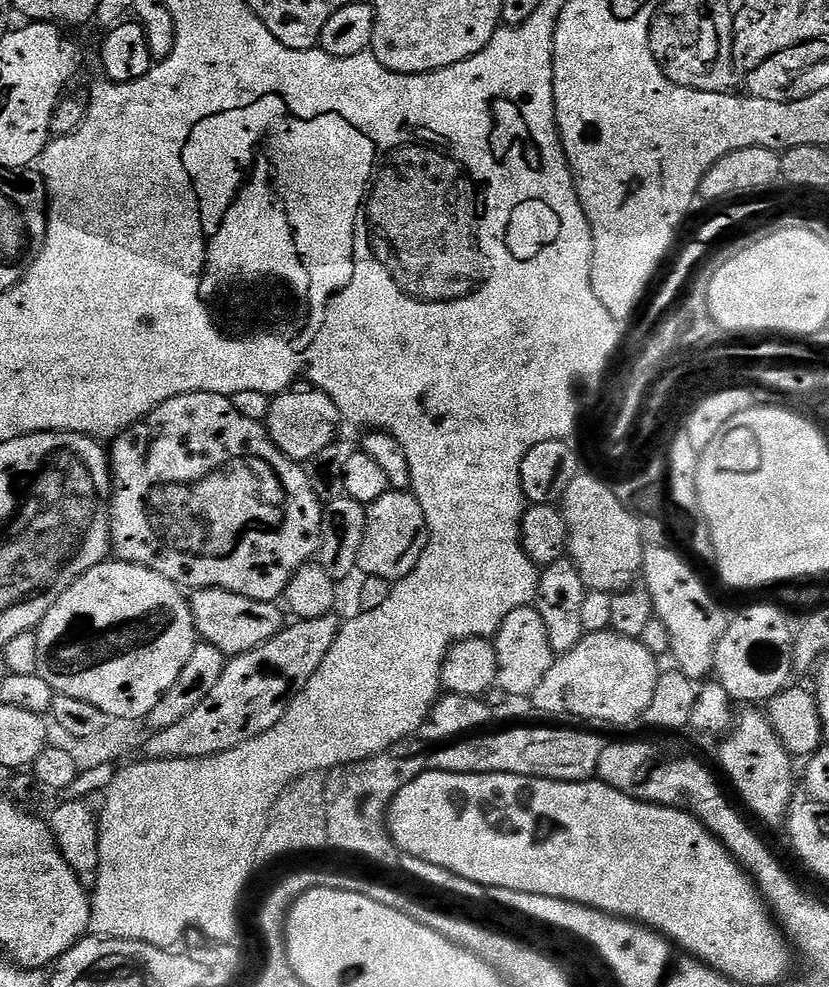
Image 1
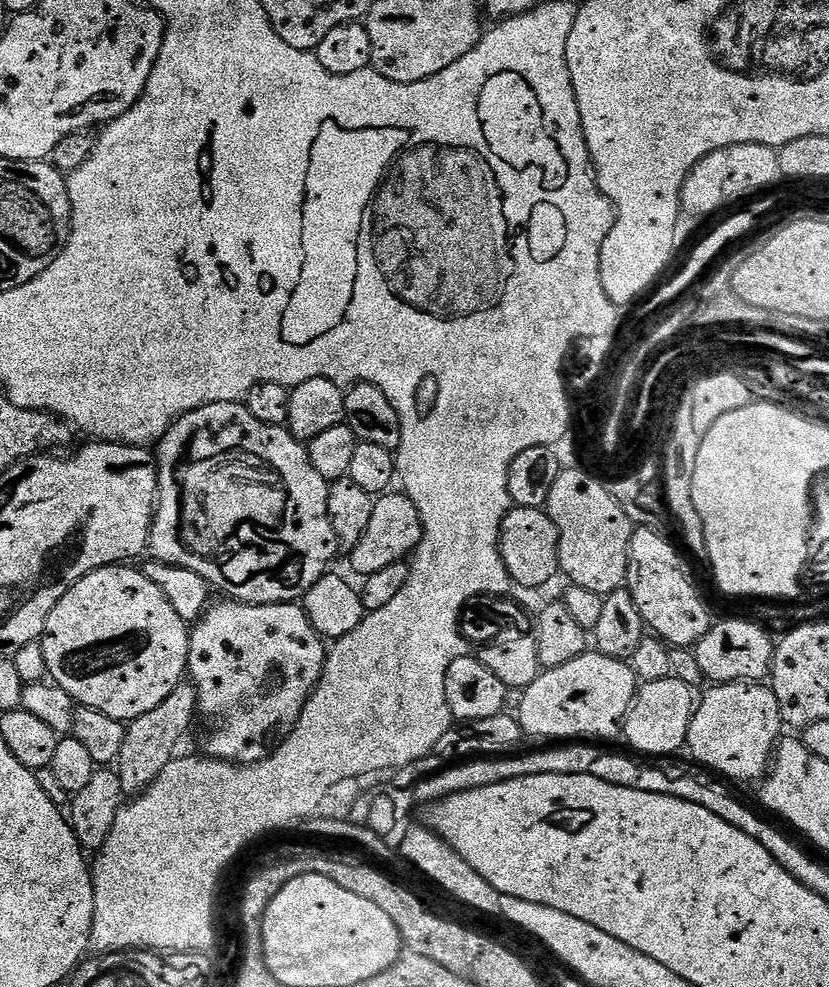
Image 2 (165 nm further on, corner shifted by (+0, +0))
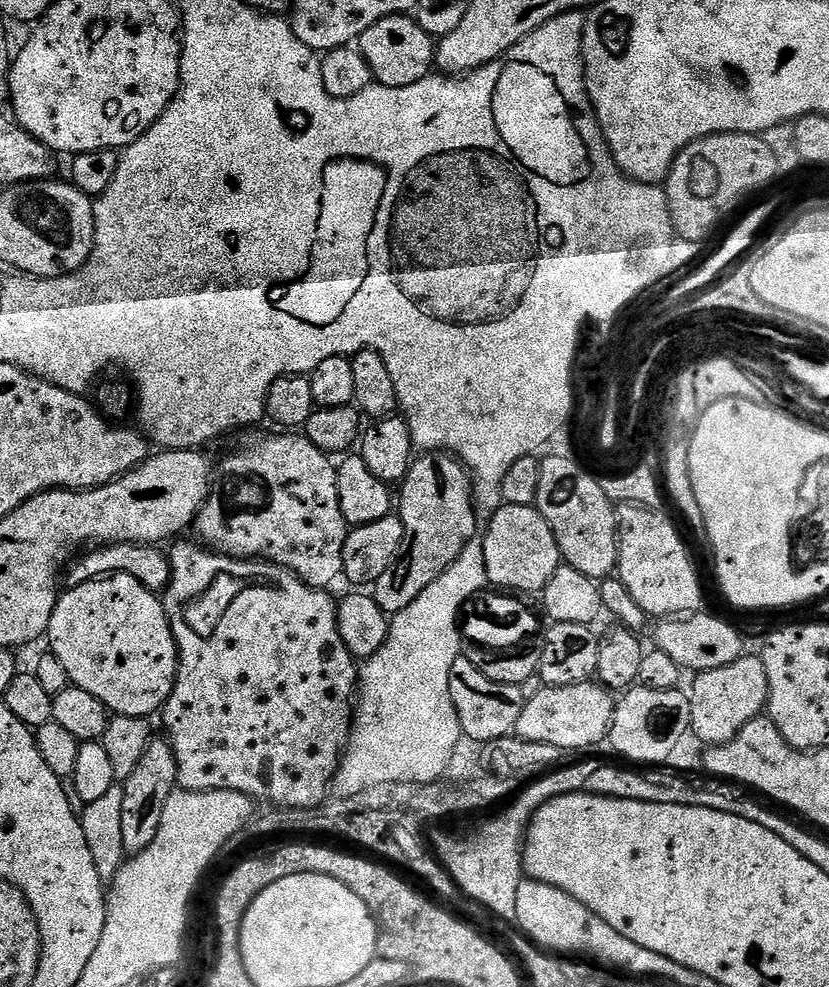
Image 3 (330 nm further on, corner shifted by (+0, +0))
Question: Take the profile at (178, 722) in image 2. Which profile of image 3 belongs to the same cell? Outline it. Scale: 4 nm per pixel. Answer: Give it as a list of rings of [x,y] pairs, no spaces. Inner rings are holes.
[[[154,738],[148,744],[146,754],[142,754],[142,762],[134,766],[134,774],[123,781],[122,787],[122,846],[125,853],[144,852],[154,842],[154,834],[158,834],[158,826],[162,822],[162,810],[166,810],[166,802],[172,793],[177,791],[176,775],[178,766],[176,756],[172,753],[172,745],[167,739]]]

